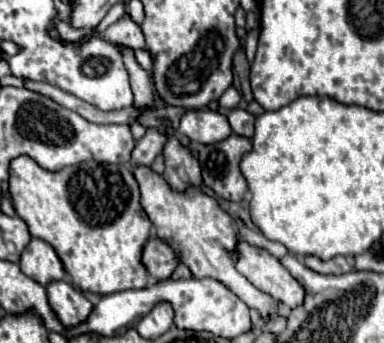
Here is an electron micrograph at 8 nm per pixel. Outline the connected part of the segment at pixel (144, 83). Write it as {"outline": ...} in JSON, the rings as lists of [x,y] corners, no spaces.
{"outline":[[[130,48],[122,50],[122,56],[124,56],[124,64],[128,68],[128,74],[130,74],[130,84],[132,84],[132,92],[134,92],[134,106],[138,106],[138,108],[152,106],[154,92],[152,92],[152,82],[150,82],[148,72],[144,72],[138,66],[134,52]]]}

